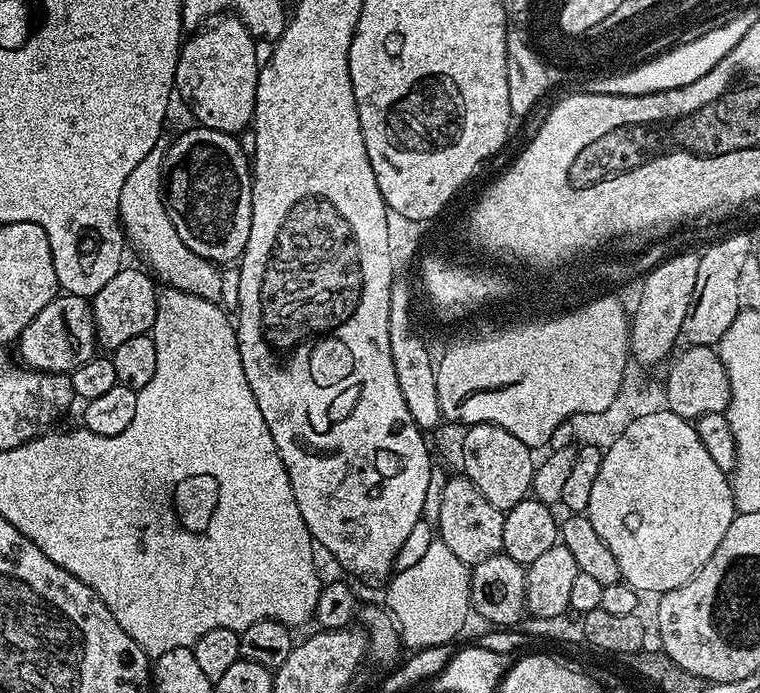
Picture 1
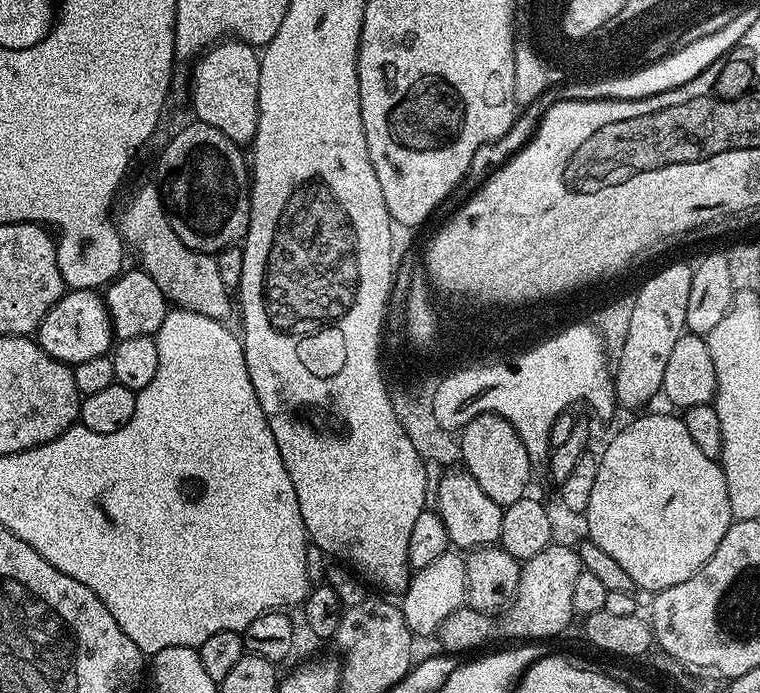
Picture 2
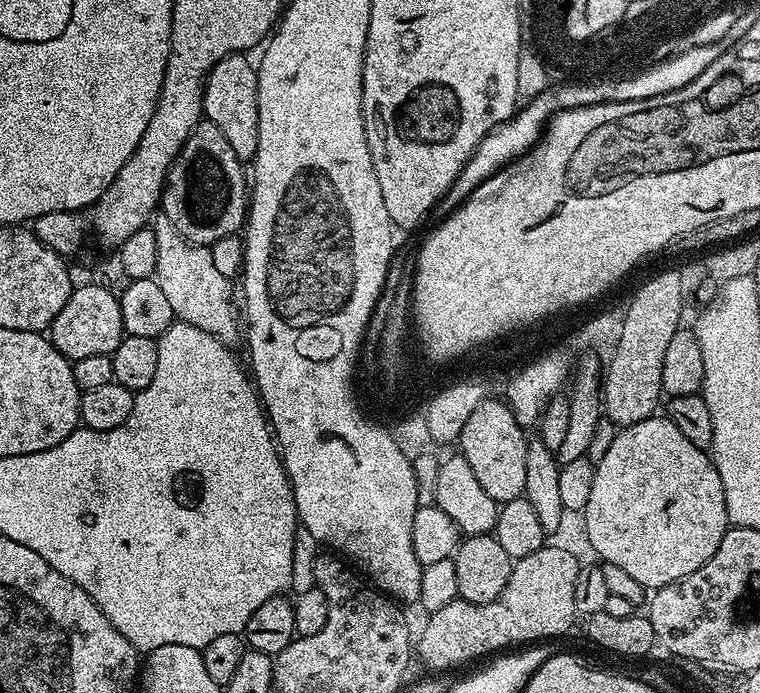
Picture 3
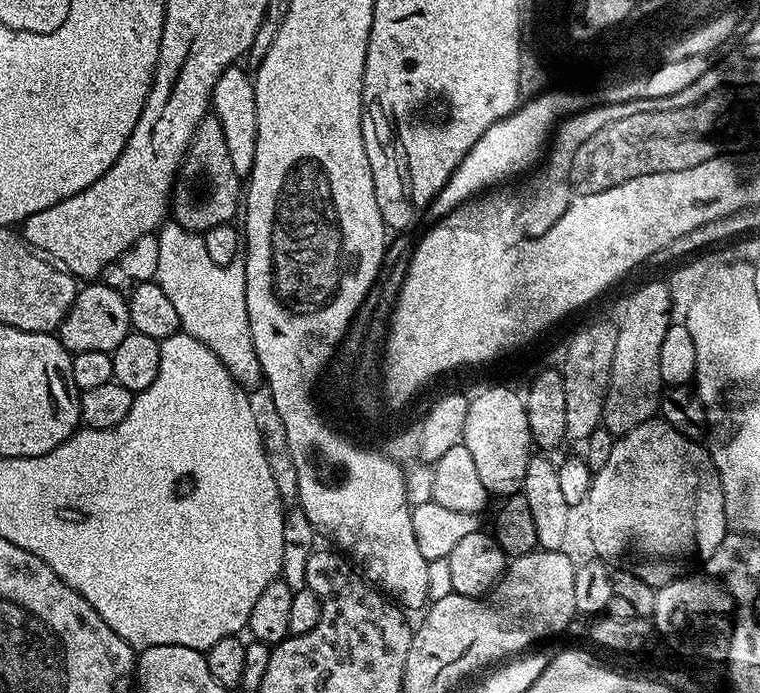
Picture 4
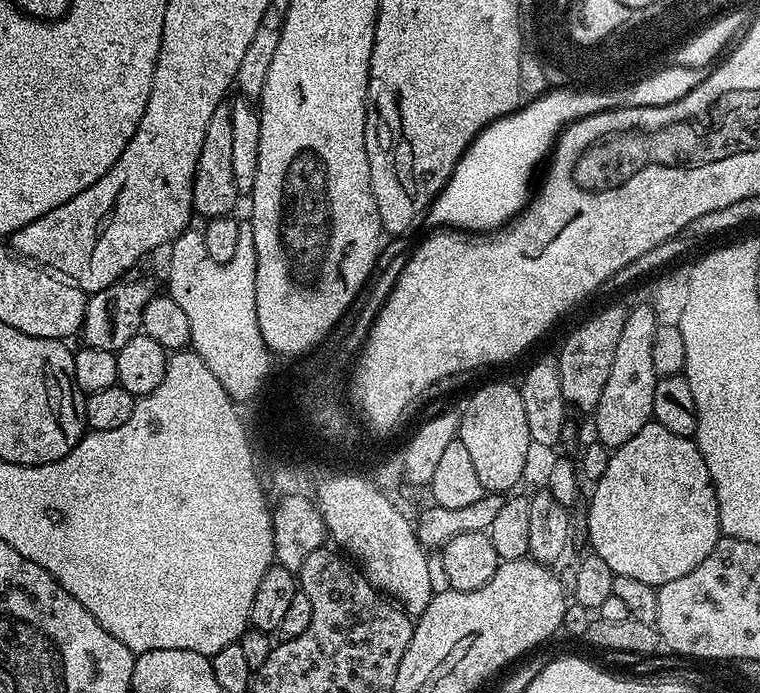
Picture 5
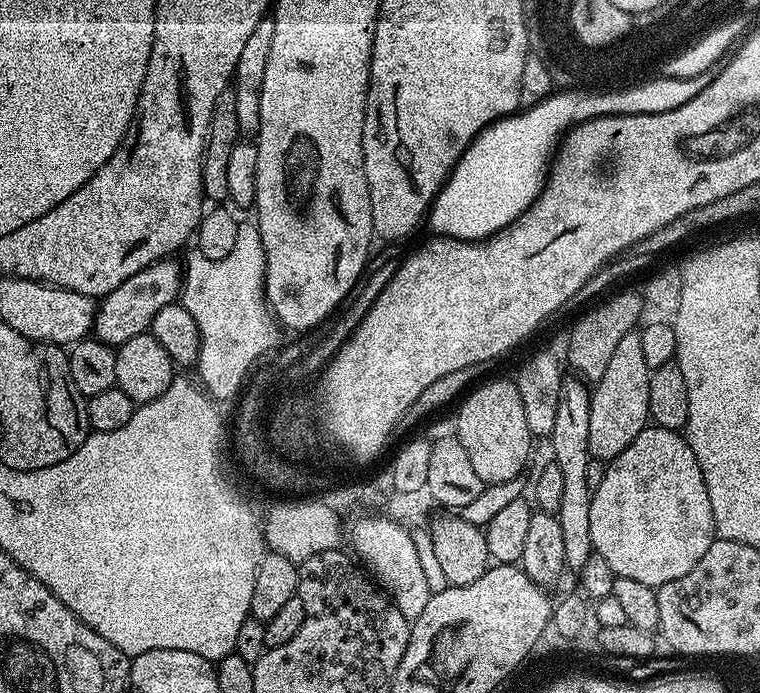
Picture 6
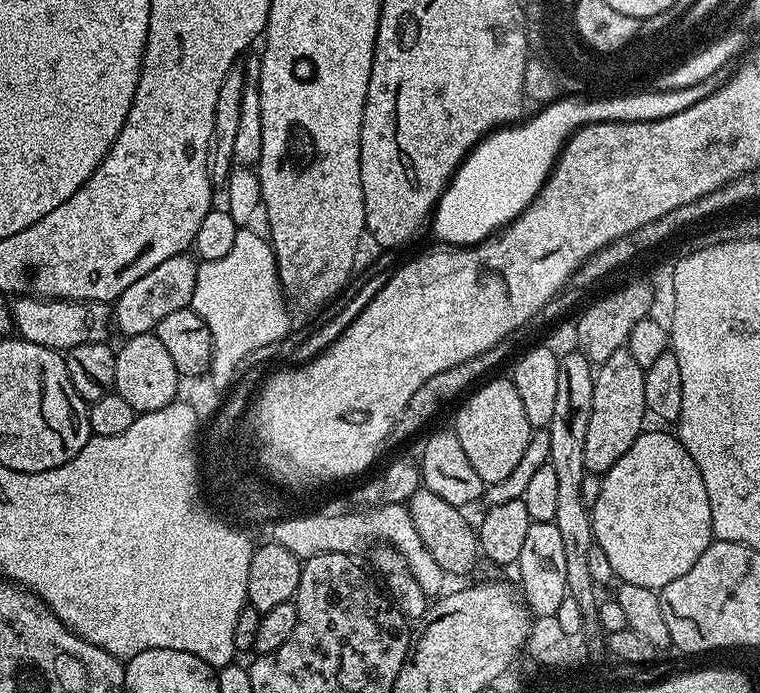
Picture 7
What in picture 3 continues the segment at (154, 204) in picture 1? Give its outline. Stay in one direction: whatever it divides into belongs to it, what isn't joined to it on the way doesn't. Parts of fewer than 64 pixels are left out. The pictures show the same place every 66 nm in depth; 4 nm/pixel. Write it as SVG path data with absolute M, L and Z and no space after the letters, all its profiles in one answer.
M163 212L152 220L156 238L156 266L154 278L169 299L173 315L181 322L198 326L227 344L238 336L239 307L234 304L233 283L217 271L209 247L191 244L173 225Z

